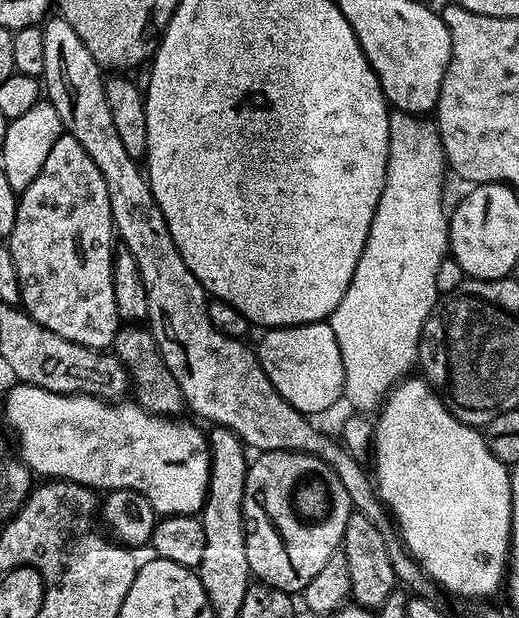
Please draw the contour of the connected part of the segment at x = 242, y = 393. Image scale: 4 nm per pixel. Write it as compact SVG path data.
M50 17L41 24L42 36L44 37L44 69L42 70L41 78L44 80L44 95L56 109L56 113L60 113L60 121L64 128L65 134L76 137L76 141L80 141L80 145L84 145L84 153L88 153L88 157L92 157L92 161L96 161L96 169L100 169L100 173L104 177L104 185L108 185L108 201L112 209L112 217L114 218L114 229L117 238L120 240L121 246L132 253L132 257L136 257L136 265L140 265L140 277L144 281L144 293L148 293L148 313L146 319L148 320L148 329L156 337L156 345L160 349L160 353L164 357L164 361L168 365L168 369L172 373L172 377L176 377L176 385L180 385L180 393L184 397L186 407L189 410L194 410L199 415L199 420L207 419L210 425L217 425L219 427L226 427L234 435L245 444L247 448L255 447L255 452L261 453L264 451L303 451L306 455L314 455L318 459L322 459L331 469L336 473L336 477L340 477L340 481L344 484L344 489L348 489L348 497L350 498L350 506L353 510L358 511L362 516L367 517L372 525L376 526L376 531L380 535L380 539L384 541L387 546L388 557L391 558L391 564L395 578L406 586L415 596L419 598L433 598L434 591L436 592L436 585L433 580L430 580L426 572L419 565L419 563L411 557L407 548L403 545L402 536L399 534L397 524L394 522L393 515L382 504L382 500L378 497L378 492L372 482L371 476L368 474L367 468L363 464L358 463L346 451L345 447L335 444L322 431L314 431L314 427L309 418L301 415L296 409L292 409L292 405L288 405L288 401L284 401L284 397L280 397L280 393L276 393L276 389L272 385L272 381L268 381L268 377L264 373L264 369L260 365L258 356L253 346L245 347L247 344L240 339L233 339L224 333L220 333L220 329L216 329L216 325L212 325L212 321L208 317L208 309L206 304L208 296L205 289L200 285L200 281L192 273L192 269L188 269L188 265L184 265L184 257L180 257L180 249L178 248L178 240L172 237L168 221L164 217L164 213L160 209L160 205L156 201L156 197L150 188L150 180L140 168L139 160L134 159L128 153L128 149L124 149L123 143L120 141L119 135L116 134L116 125L112 121L112 112L108 109L108 101L106 100L106 89L104 86L104 71L99 67L97 61L92 57L92 53L88 53L88 49L84 49L84 41L80 41L80 37L76 37L76 29L72 29L72 25L68 25L68 21L64 21L61 17Z

